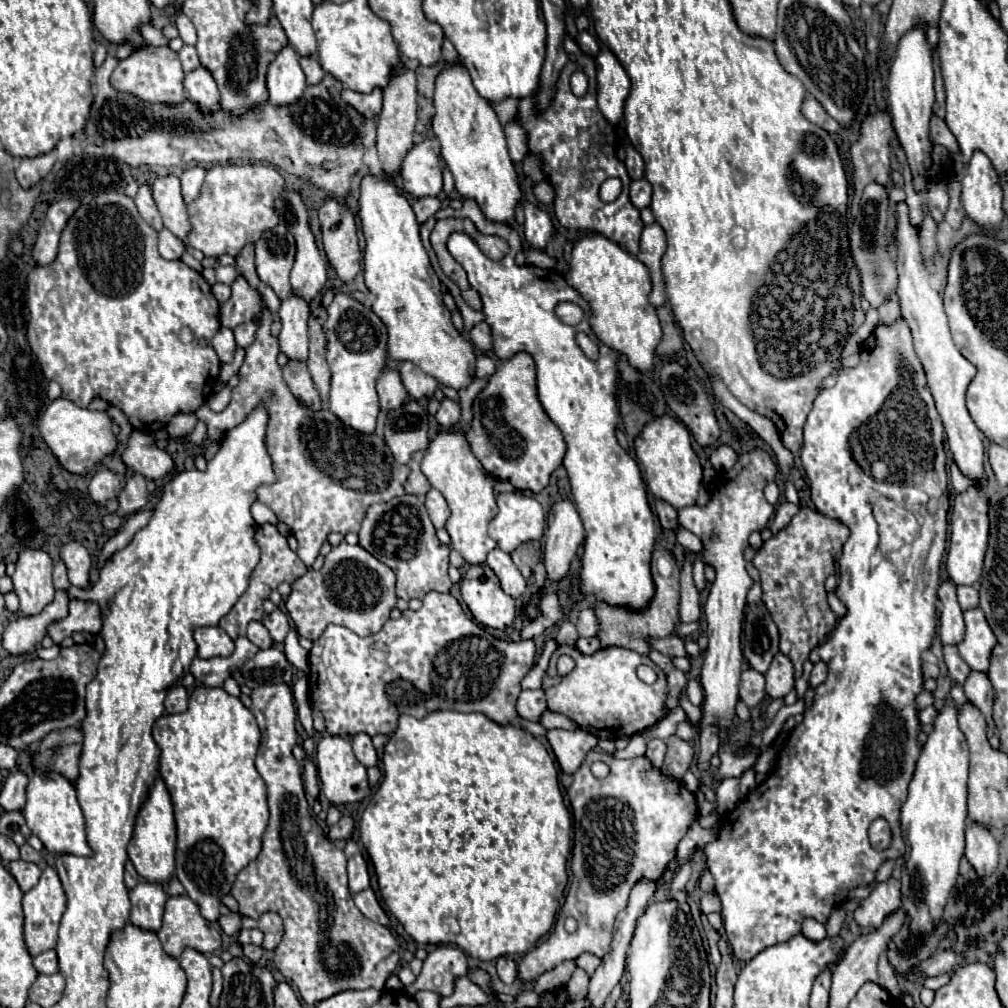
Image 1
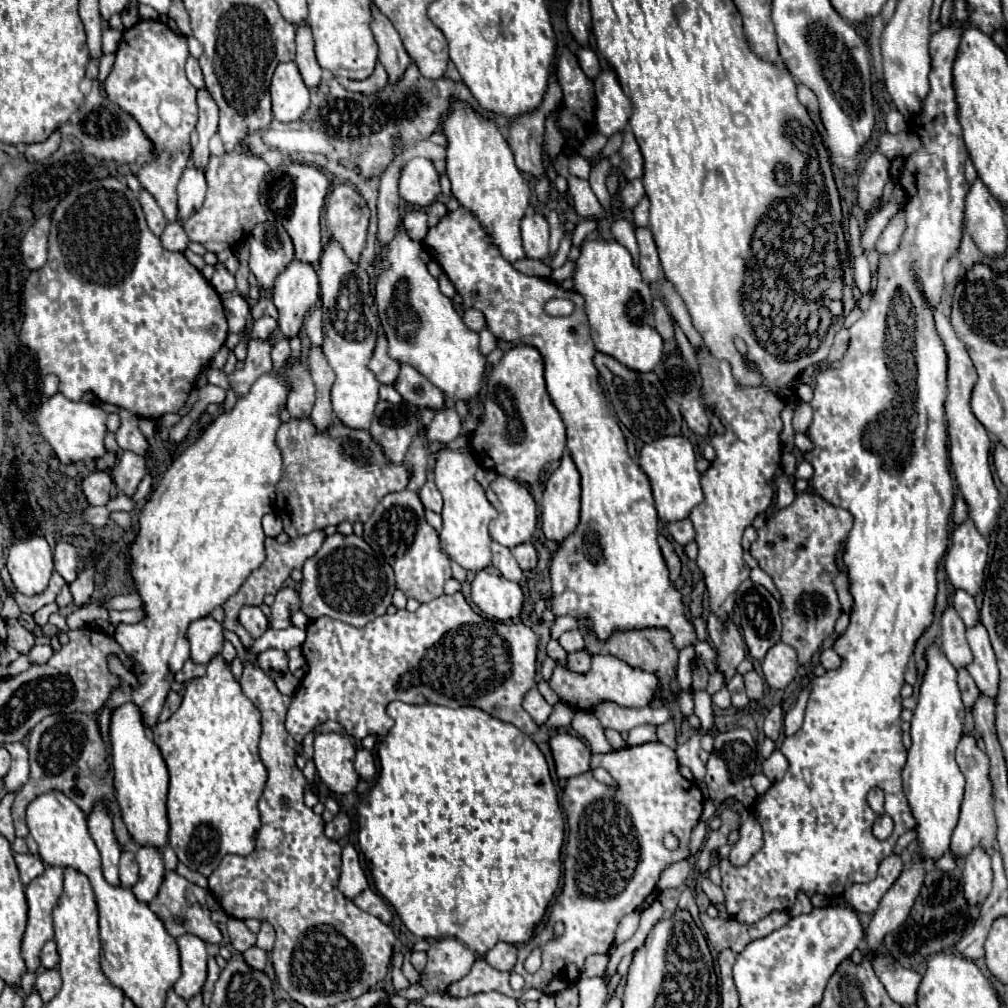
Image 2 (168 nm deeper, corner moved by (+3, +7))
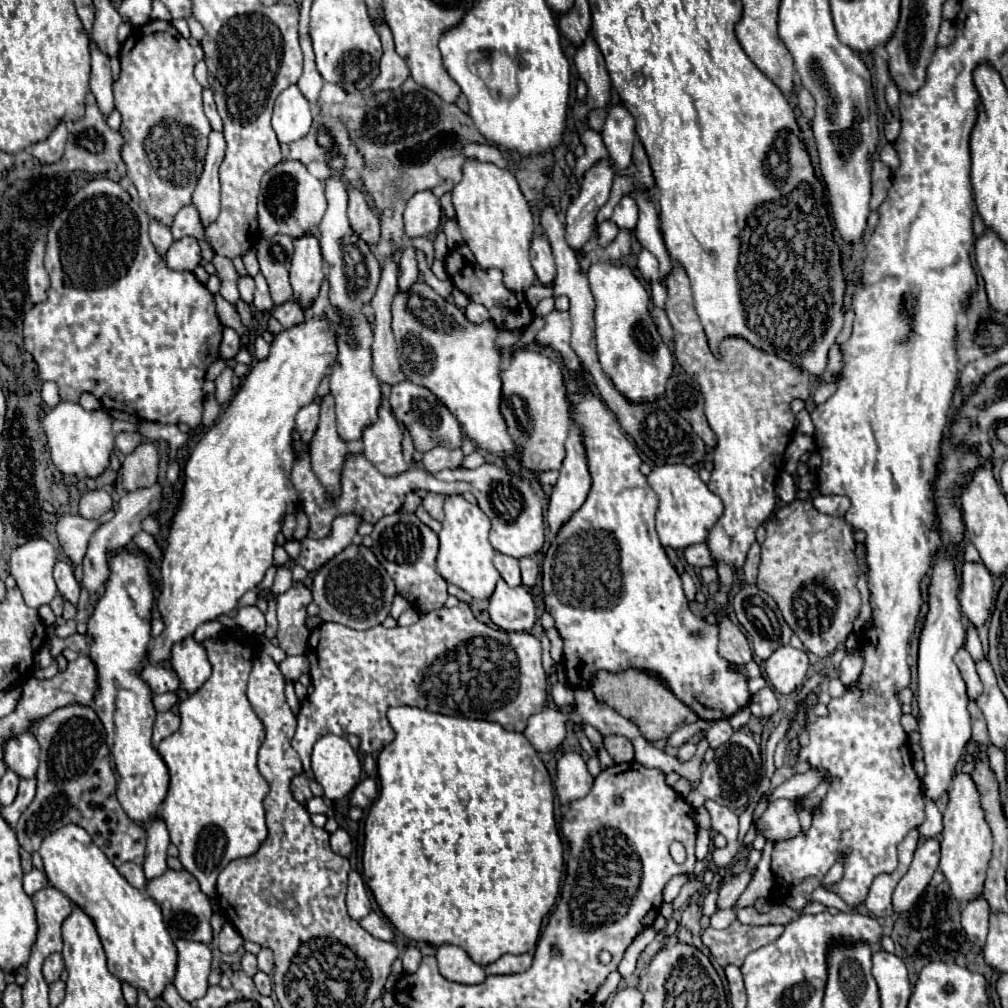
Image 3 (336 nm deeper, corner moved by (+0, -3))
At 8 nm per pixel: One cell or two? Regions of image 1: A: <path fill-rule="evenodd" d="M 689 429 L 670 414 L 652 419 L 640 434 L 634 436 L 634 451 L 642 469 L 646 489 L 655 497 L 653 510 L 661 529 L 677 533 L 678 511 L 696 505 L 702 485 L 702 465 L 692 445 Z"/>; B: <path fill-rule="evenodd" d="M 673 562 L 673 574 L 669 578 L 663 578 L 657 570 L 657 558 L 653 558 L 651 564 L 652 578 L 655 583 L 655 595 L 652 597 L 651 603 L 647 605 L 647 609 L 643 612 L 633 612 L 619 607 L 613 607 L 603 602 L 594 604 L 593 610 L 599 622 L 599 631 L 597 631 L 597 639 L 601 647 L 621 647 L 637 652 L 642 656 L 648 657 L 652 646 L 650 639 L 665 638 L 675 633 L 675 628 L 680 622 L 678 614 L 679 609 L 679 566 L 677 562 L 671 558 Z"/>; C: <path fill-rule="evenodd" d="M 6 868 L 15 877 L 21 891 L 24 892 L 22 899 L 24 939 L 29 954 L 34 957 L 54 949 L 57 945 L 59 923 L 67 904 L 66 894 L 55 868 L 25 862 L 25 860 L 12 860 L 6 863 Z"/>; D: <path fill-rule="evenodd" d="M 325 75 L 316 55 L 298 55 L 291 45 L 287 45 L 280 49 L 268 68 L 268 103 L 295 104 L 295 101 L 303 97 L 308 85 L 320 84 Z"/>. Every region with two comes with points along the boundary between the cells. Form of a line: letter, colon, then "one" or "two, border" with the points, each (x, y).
A: two, border (655, 499), (663, 499), (678, 510)
B: one
C: two, border (43, 866), (38, 881), (24, 892)
D: two, border (298, 55), (298, 64), (304, 74), (307, 85)

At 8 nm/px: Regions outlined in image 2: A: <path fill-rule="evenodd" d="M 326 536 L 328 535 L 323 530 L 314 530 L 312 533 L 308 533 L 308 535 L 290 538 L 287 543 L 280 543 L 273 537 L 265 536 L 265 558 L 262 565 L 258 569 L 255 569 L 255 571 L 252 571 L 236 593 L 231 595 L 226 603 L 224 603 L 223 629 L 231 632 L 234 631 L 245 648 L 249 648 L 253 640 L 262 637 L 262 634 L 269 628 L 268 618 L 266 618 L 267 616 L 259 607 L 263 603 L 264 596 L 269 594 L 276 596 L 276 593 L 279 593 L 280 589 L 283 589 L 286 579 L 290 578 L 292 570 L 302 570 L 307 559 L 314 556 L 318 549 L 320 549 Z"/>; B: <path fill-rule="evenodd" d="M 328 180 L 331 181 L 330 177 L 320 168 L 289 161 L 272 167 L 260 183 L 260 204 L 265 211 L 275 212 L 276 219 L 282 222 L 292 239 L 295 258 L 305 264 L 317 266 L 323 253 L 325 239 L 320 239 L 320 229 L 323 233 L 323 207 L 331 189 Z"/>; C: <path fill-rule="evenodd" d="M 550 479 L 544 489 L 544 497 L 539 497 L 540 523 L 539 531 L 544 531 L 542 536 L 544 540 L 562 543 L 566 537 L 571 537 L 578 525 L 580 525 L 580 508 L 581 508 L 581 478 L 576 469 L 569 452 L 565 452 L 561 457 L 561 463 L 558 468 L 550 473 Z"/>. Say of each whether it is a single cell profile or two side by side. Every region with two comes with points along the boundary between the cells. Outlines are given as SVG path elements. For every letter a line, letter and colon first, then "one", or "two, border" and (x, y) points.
A: two, border (258, 606), (246, 605), (238, 614), (239, 622), (251, 636), (252, 640)
B: one
C: one

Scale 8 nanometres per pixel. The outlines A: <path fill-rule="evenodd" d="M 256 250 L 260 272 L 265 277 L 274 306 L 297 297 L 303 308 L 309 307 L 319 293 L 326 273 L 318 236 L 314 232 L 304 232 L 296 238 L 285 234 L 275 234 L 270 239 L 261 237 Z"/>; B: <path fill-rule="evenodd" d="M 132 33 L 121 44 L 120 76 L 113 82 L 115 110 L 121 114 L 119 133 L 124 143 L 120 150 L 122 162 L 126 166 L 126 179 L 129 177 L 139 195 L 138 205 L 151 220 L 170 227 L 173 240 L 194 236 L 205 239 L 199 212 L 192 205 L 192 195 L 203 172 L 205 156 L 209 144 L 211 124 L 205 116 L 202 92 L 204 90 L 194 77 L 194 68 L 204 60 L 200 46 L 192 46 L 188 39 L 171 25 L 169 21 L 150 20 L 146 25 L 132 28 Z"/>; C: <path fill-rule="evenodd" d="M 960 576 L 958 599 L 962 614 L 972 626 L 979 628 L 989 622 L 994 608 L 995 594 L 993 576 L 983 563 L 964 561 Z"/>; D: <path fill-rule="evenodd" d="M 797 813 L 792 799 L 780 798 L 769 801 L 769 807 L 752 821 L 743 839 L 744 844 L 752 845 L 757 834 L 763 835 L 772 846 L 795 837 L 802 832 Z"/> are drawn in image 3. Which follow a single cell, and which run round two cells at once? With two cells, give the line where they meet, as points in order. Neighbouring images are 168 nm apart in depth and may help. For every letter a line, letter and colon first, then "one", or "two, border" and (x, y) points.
A: two, border (292, 238), (293, 253), (290, 258), (289, 281), (293, 297)
B: two, border (191, 204), (189, 203), (184, 206), (171, 219), (170, 226)
C: one
D: one

